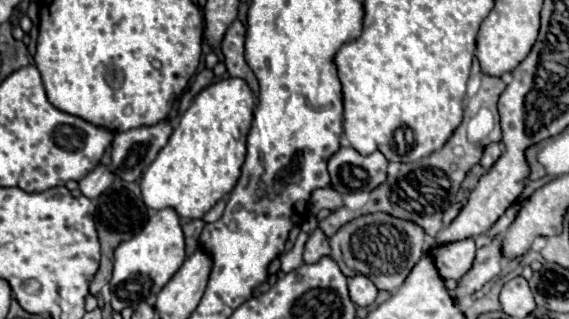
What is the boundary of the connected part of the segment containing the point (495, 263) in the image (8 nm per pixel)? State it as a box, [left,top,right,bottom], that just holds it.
[454,234,504,302]

